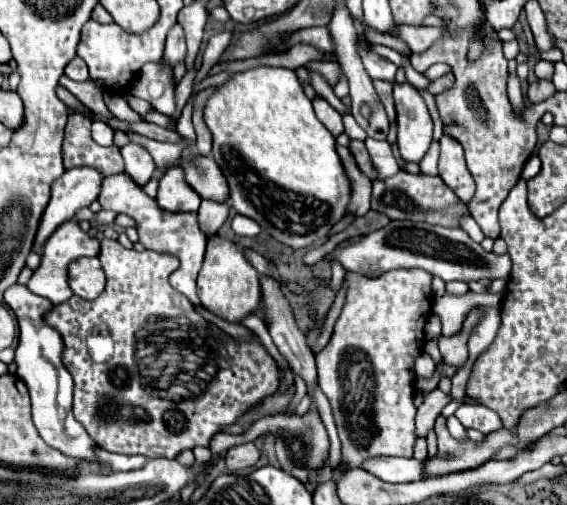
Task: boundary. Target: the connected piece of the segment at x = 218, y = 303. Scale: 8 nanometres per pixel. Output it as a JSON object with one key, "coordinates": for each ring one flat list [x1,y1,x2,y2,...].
{"coordinates":[[212,235,208,239,204,267,198,275,198,297,210,313,230,323,240,323,258,309,262,297,258,271,246,261,242,249,234,245,230,239,224,239,220,235]]}

